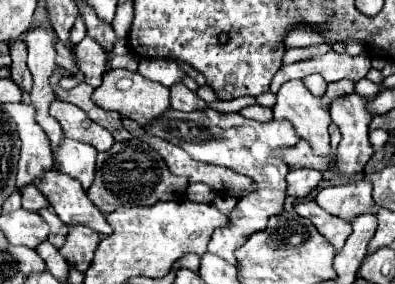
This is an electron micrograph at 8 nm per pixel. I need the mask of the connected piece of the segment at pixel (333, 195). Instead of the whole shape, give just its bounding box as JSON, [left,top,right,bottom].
[315,180,375,220]

